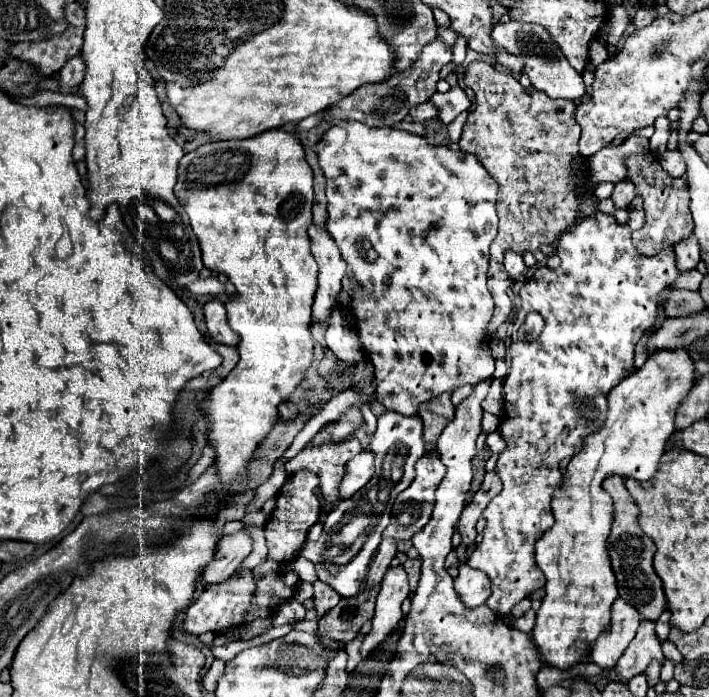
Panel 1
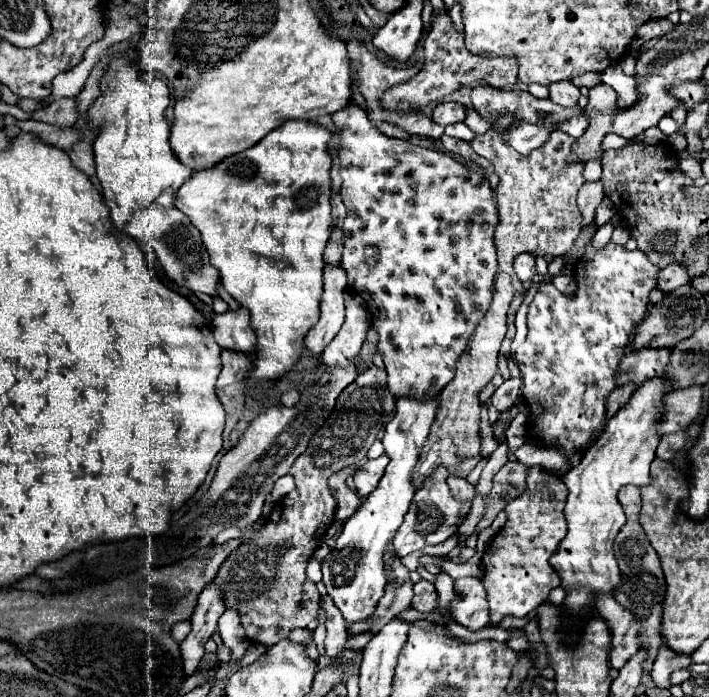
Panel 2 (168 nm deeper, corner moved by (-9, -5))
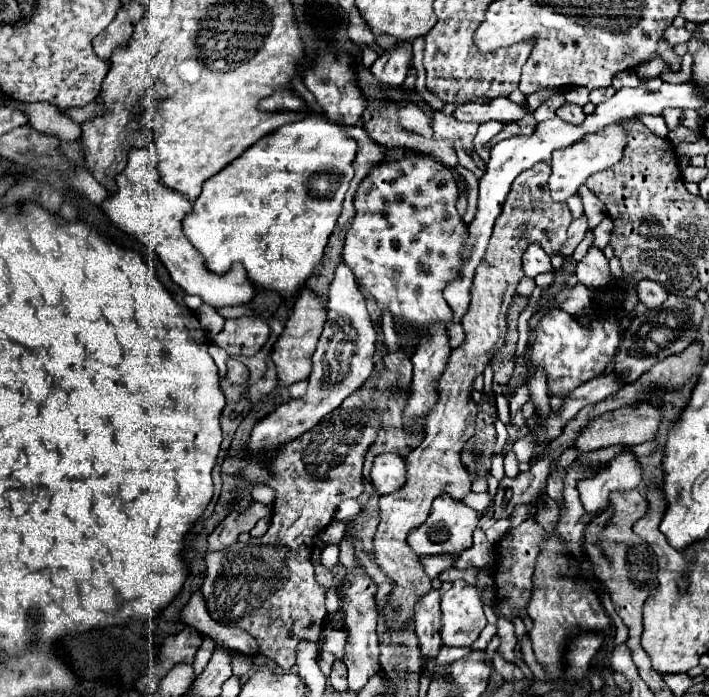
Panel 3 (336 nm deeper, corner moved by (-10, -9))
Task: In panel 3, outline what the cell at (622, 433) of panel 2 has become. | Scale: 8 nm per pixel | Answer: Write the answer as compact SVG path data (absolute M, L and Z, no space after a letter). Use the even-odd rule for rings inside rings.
M631 452L619 454L593 478L581 480L577 490L587 512L601 514L609 508L609 494L615 490L633 490L641 482L641 466Z

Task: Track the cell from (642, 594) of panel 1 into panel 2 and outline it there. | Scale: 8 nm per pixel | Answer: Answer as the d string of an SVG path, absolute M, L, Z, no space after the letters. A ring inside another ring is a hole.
M622 486L618 492L618 500L626 512L628 522L622 526L614 540L614 552L616 560L622 572L622 584L614 590L614 598L618 604L628 608L642 624L640 628L640 646L648 648L648 660L644 662L646 672L652 670L652 662L656 658L656 652L662 644L662 634L660 634L660 624L662 624L662 606L664 606L664 594L666 594L666 580L660 568L660 560L652 544L648 542L638 516L640 516L640 488L638 486Z

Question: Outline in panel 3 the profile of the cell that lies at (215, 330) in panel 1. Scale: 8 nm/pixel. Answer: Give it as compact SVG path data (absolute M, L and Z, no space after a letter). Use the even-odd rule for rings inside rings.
M241 316L227 320L225 328L213 338L229 356L255 356L271 336L269 324L259 316Z

